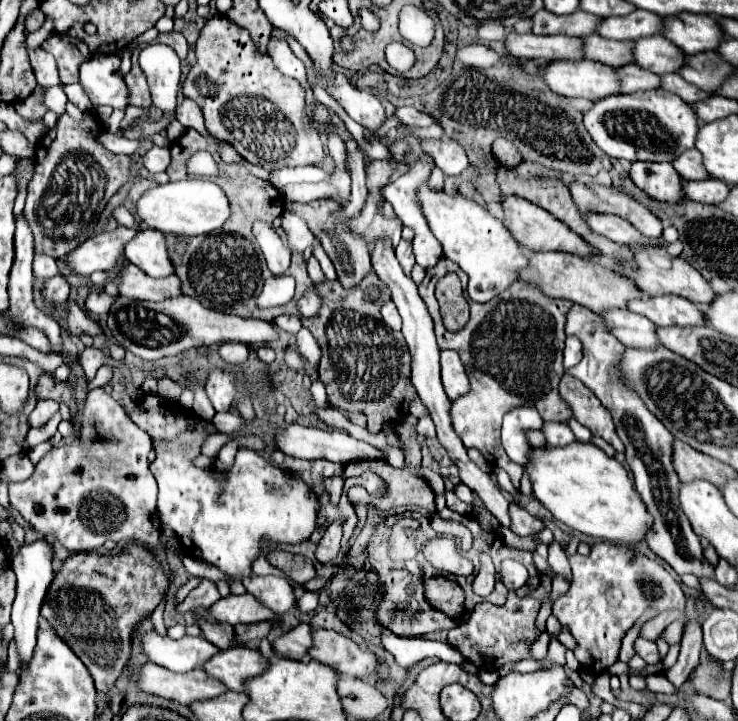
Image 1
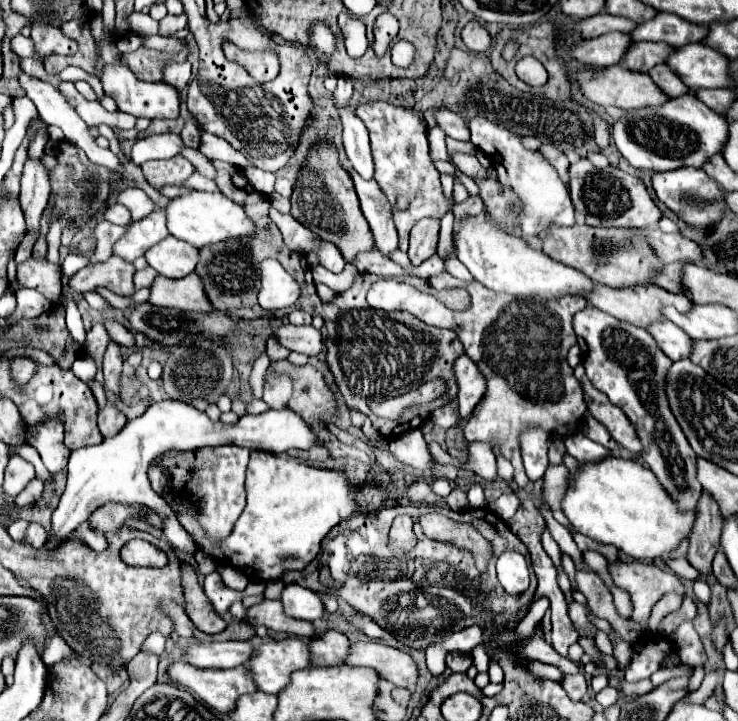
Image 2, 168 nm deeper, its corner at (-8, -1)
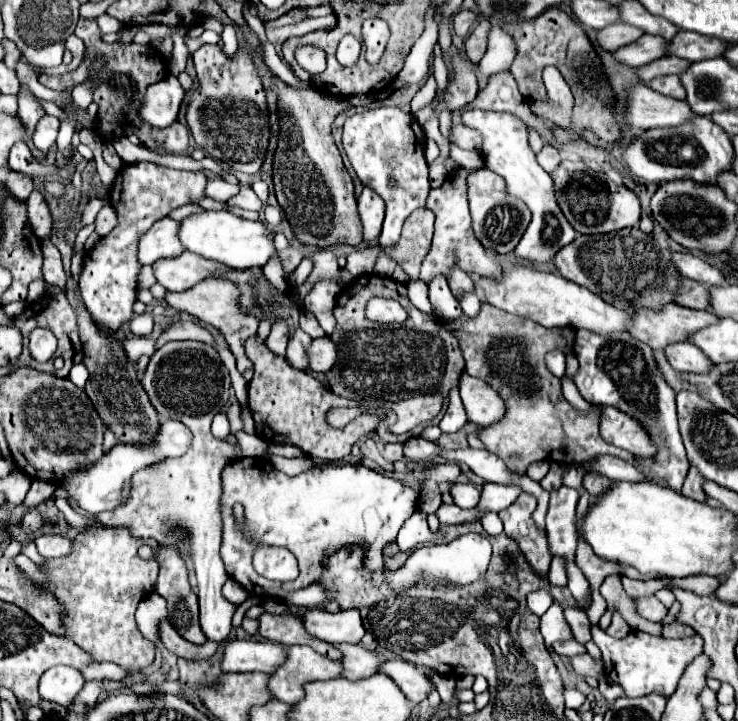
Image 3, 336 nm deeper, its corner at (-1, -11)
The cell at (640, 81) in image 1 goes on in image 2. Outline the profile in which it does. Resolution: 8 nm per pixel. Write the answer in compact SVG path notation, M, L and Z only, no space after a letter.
M658 64L648 74L670 98L678 98L678 96L684 96L686 92L690 92L688 86L684 86L684 82L680 82L680 78L668 68L668 64Z

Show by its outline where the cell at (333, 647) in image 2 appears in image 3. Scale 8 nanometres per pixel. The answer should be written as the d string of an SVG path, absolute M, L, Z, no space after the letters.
M337 644L337 650L343 654L343 678L347 680L369 678L377 672L377 664L381 664L373 652L355 644Z

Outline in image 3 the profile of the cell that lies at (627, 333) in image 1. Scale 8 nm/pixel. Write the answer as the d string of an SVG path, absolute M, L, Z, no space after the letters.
M689 342L669 344L667 348L663 348L663 354L677 372L707 372L713 366L713 362Z

